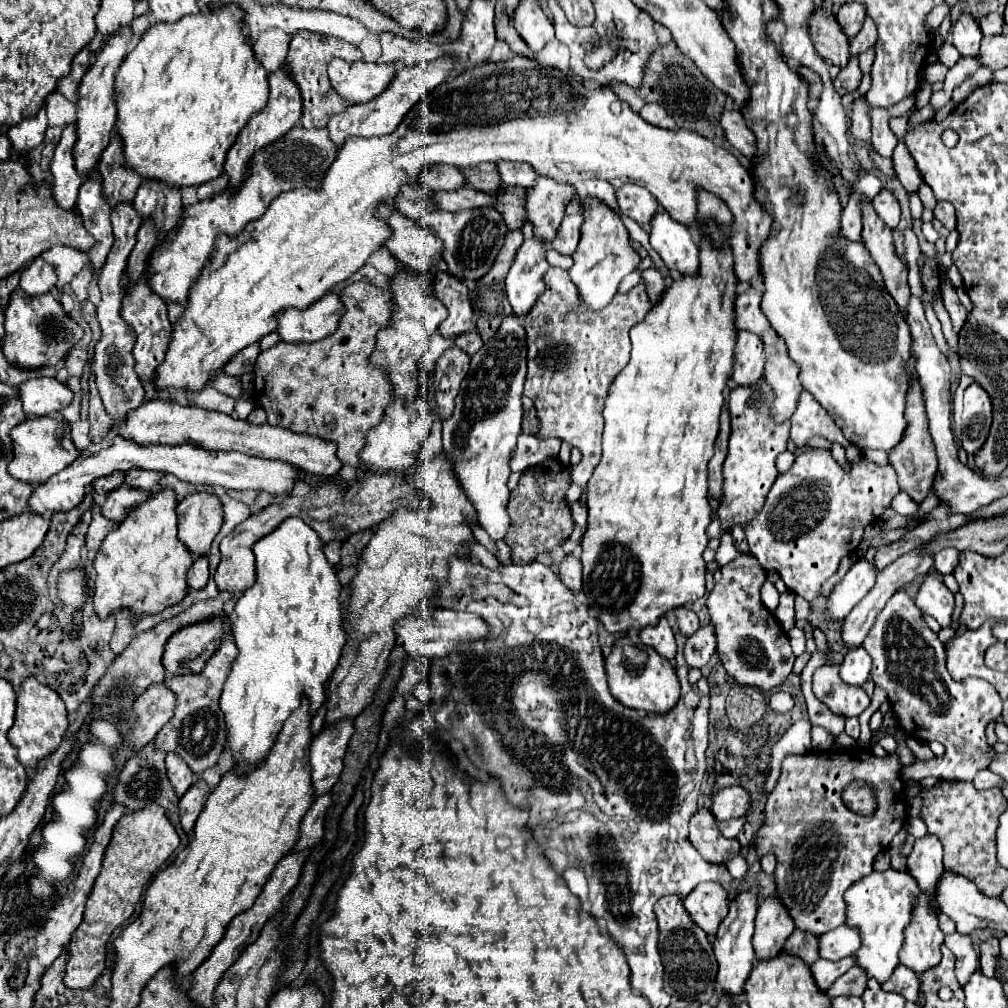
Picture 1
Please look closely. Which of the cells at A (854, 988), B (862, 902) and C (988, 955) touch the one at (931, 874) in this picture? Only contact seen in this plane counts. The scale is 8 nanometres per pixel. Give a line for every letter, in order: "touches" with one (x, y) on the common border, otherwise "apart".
A: apart
B: touches (914, 878)
C: apart

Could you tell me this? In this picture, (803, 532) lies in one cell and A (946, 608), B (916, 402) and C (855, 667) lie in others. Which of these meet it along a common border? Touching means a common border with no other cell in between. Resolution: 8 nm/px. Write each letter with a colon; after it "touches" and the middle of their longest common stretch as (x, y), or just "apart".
A: apart
B: touches (896, 475)
C: apart

